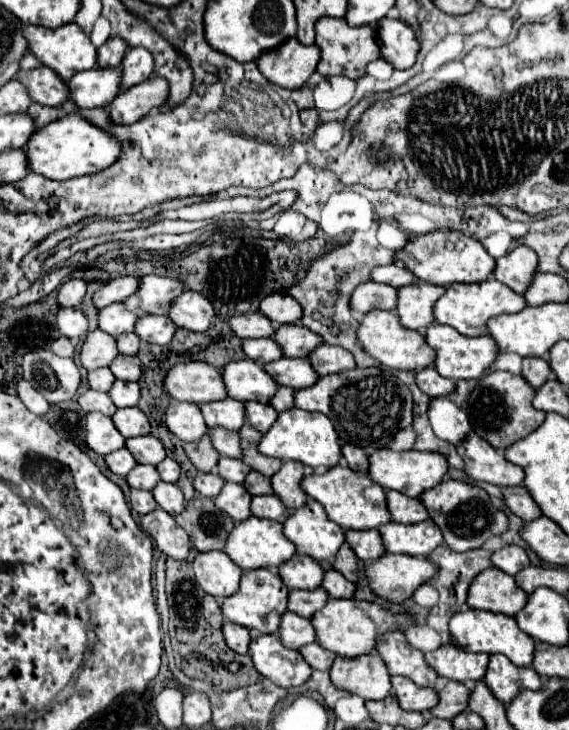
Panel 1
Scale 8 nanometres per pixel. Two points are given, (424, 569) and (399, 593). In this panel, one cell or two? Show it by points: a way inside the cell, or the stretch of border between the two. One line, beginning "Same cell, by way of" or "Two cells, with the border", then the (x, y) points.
Same cell, by way of (408, 582)

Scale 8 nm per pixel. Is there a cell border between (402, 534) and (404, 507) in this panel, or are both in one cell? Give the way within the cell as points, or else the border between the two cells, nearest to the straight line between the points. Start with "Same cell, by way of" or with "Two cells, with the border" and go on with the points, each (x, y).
Two cells, with the border (391, 520), (395, 521), (396, 523), (401, 523), (402, 525), (415, 525), (416, 523), (421, 523), (422, 521), (425, 521), (427, 518), (429, 518)

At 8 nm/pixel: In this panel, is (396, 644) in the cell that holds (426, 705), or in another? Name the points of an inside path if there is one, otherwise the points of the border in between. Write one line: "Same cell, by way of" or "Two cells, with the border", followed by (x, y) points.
Two cells, with the border (391, 676), (404, 676), (408, 679), (411, 679), (416, 685), (419, 685), (420, 687), (432, 688)

